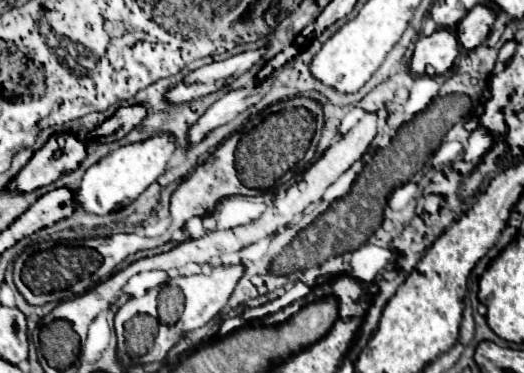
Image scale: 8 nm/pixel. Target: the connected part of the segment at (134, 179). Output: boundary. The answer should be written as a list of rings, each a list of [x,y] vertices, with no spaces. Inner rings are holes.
[[[155,135],[145,143],[119,147],[85,171],[79,187],[73,191],[73,201],[79,209],[91,215],[107,215],[119,211],[133,203],[165,171],[165,165],[173,151],[175,143],[171,135]]]

